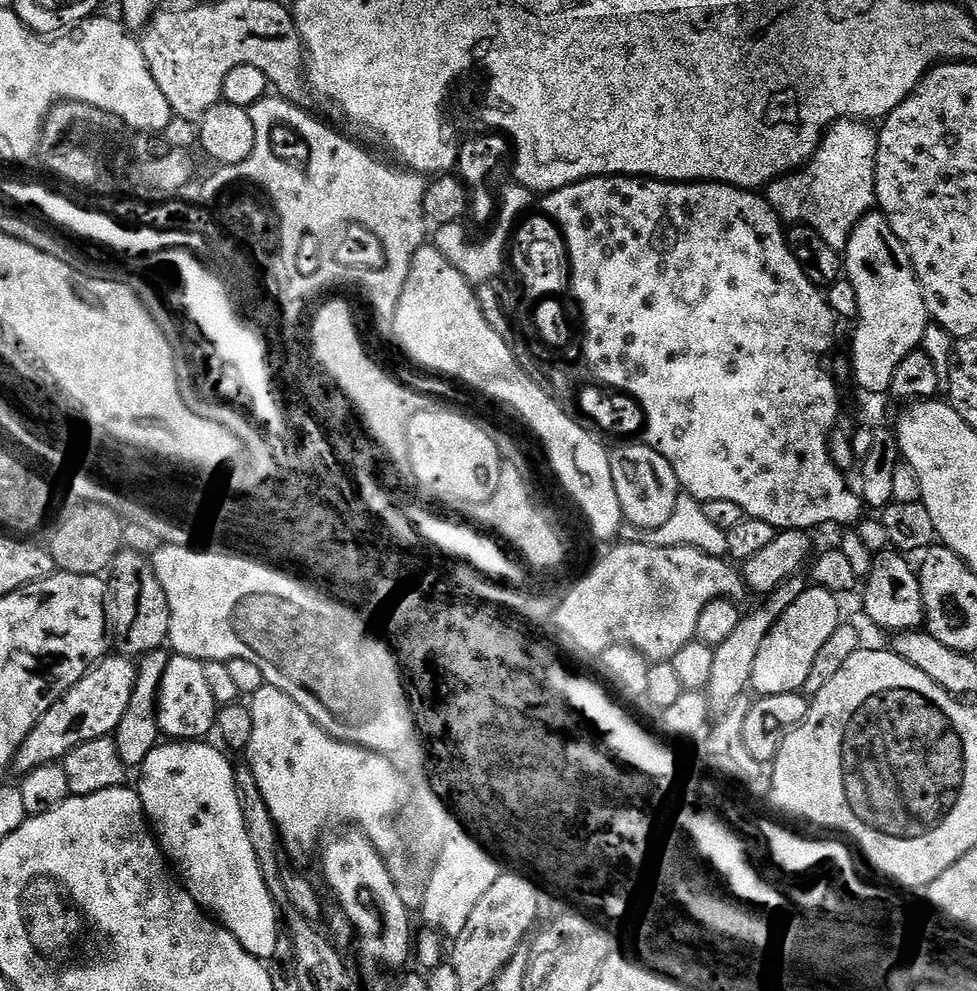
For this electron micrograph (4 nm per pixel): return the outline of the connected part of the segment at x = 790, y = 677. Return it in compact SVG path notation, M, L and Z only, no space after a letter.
M815 586L805 587L803 594L778 618L776 625L766 634L766 642L758 650L758 658L754 658L751 691L757 697L774 694L790 694L800 692L810 674L810 666L814 658L818 658L818 650L830 639L830 634L838 630L842 622L840 604L837 593L828 592Z

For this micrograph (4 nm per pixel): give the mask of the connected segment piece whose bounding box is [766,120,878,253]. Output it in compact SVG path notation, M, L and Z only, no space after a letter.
M838 120L821 140L818 150L808 159L808 163L795 172L780 176L766 188L766 199L781 221L789 225L809 224L834 250L843 253L854 226L867 212L877 207L876 202L876 155L878 154L877 129L863 120Z

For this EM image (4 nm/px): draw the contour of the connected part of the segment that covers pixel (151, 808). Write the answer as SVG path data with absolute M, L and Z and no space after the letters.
M161 742L156 745L155 750L146 758L146 762L140 765L138 769L138 775L140 775L138 791L141 796L142 806L144 807L144 814L149 825L155 829L154 835L160 845L160 851L163 852L165 857L174 865L175 871L178 873L185 890L194 898L194 902L197 906L204 909L217 924L221 924L223 928L230 930L230 934L234 934L234 938L238 938L238 942L240 942L254 958L268 962L271 961L272 955L274 954L274 946L278 944L278 938L282 934L281 919L279 922L276 918L276 908L278 908L278 904L277 901L272 899L270 890L262 878L262 870L258 866L258 858L254 854L254 846L250 846L250 837L246 835L246 826L242 822L242 806L238 806L238 790L236 789L236 771L234 764L231 764L231 762L227 760L229 757L225 755L219 747L216 749L214 745L208 743L212 742Z

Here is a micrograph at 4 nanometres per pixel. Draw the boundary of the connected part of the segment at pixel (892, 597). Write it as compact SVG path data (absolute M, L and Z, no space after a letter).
M885 550L873 555L870 574L862 584L864 612L888 634L915 632L924 624L922 590L917 569L908 565L909 557L896 550Z

